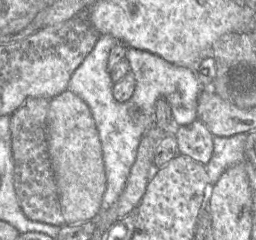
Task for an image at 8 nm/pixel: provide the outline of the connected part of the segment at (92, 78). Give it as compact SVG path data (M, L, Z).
M100 34L92 51L73 72L67 88L89 106L98 130L106 174L106 190L101 210L108 209L121 195L135 162L141 139L149 130L149 126L155 122L157 100L164 98L169 103L175 126L188 125L197 119L198 97L205 89L198 80L195 66L175 65L156 54L129 47L126 59L135 76L136 87L127 103L116 101L113 96L114 83L108 69L108 58L117 42L110 34Z

